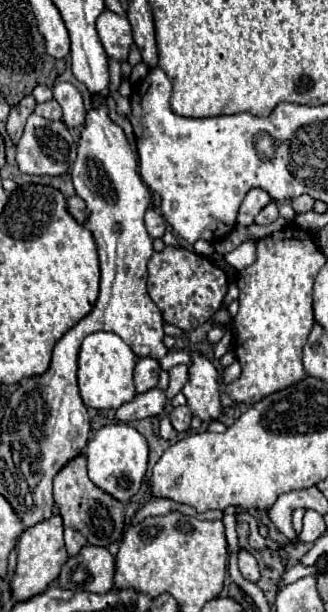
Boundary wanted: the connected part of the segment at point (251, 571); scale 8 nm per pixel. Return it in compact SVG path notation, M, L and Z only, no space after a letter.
M239 550L239 572L243 574L245 580L251 580L251 582L259 580L257 560L247 550Z

